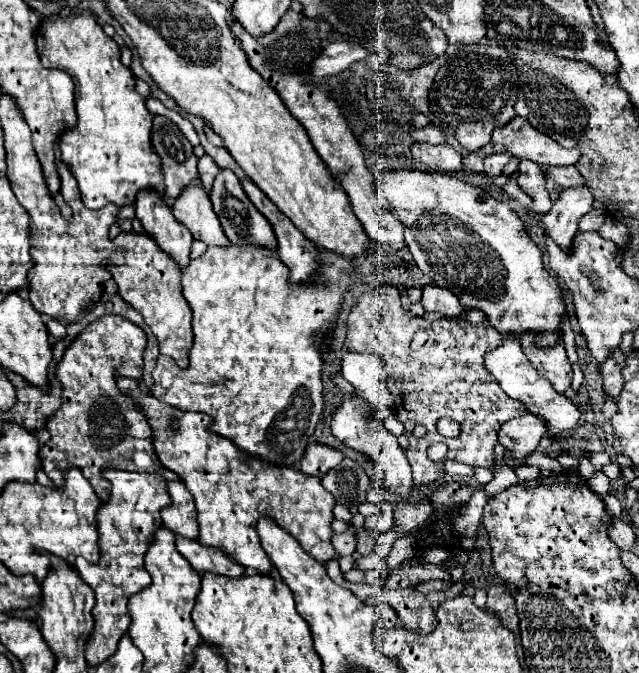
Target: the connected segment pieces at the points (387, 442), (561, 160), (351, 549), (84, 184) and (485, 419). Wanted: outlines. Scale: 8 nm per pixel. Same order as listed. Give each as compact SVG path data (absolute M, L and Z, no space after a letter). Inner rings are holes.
M354 396L352 398L346 398L338 410L334 412L334 418L332 418L332 434L344 442L348 448L372 458L374 466L380 470L382 478L380 478L380 486L382 490L390 492L392 496L398 496L402 500L406 500L412 492L412 470L410 470L410 464L406 460L406 452L398 446L398 438L392 436L384 426L382 422L378 420L368 420L368 406L364 404L364 400L356 400Z
M516 116L510 124L496 128L492 144L504 144L516 158L526 158L542 166L574 166L580 160L580 150L566 150L550 136L536 132L526 120Z
M336 534L332 538L332 544L340 556L348 556L356 552L356 540L352 534Z
M90 14L82 16L68 16L68 18L48 18L50 22L44 22L40 32L42 38L38 38L38 52L42 58L42 64L46 68L58 68L72 76L76 86L76 114L78 124L64 132L60 140L60 160L70 168L72 176L78 182L80 198L86 208L98 210L106 204L126 206L134 204L138 192L142 190L154 190L158 196L166 198L164 192L164 178L162 178L162 162L156 154L150 138L152 138L152 114L146 108L146 100L136 92L136 78L120 62L120 48L118 44L106 36L100 28L100 24Z
M380 286L380 290L368 290L364 292L358 302L352 306L352 312L348 316L348 330L346 330L346 342L344 348L348 352L370 352L378 356L388 374L388 390L394 394L398 400L396 408L396 418L404 424L404 434L410 436L412 428L416 424L422 424L428 428L426 438L422 438L426 444L438 442L438 432L436 432L436 420L442 416L448 416L456 420L462 426L460 438L444 438L448 444L448 454L446 460L458 460L470 466L482 466L482 468L492 468L494 466L494 446L496 446L496 432L500 430L502 422L522 416L524 414L524 404L518 400L512 400L510 396L504 396L504 390L496 384L494 376L484 368L484 354L490 352L492 348L498 348L502 344L500 332L496 332L488 320L482 324L466 324L460 326L454 320L436 320L436 322L426 322L424 318L410 316L400 304L400 294L394 286ZM418 330L424 330L428 334L428 340L422 348L414 350L412 348L412 338Z

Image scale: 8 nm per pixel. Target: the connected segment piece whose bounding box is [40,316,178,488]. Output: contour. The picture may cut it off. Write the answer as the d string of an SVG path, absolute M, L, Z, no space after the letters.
M104 316L96 322L92 322L66 350L62 362L56 368L56 376L60 380L60 384L64 386L62 390L62 398L64 404L62 408L48 420L46 428L52 434L52 444L46 444L40 450L40 458L42 458L42 466L44 472L48 474L48 478L58 486L64 488L64 472L68 468L78 468L82 470L88 478L98 476L100 472L108 470L108 468L118 468L118 470L138 470L138 466L132 462L134 452L146 452L152 456L152 468L154 470L142 470L142 472L150 472L150 474L160 474L166 480L178 480L176 474L172 474L170 470L166 470L156 454L154 454L154 444L152 444L152 430L148 428L144 416L136 410L136 406L132 404L132 400L128 400L116 386L116 372L120 370L120 376L132 378L136 382L142 382L142 354L146 350L146 336L140 328L136 328L134 324L128 324L128 320L120 318L120 316Z

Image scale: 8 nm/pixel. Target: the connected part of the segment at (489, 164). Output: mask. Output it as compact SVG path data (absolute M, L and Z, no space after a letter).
M504 152L504 154L486 154L484 156L484 170L486 170L486 176L494 178L494 176L500 176L502 174L502 168L508 164L510 160L510 154Z

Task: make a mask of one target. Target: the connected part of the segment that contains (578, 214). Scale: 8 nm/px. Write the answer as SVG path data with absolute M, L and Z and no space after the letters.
M586 186L568 188L554 202L552 210L542 218L546 234L568 254L578 232L578 220L592 210L592 194Z

